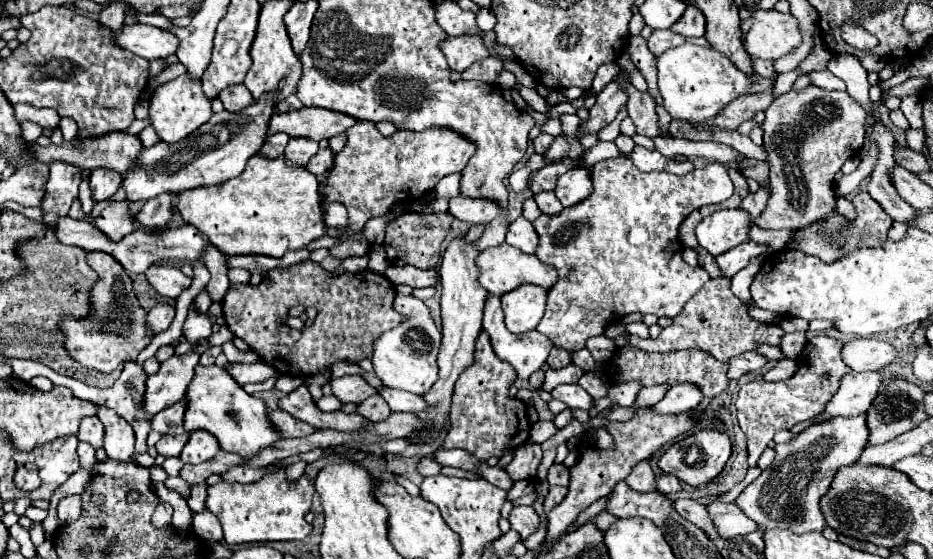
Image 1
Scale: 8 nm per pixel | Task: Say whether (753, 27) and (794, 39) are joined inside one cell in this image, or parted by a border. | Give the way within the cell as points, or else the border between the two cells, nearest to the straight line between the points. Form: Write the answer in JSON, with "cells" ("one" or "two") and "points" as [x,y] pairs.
{"cells":"one","points":[[774,36]]}

